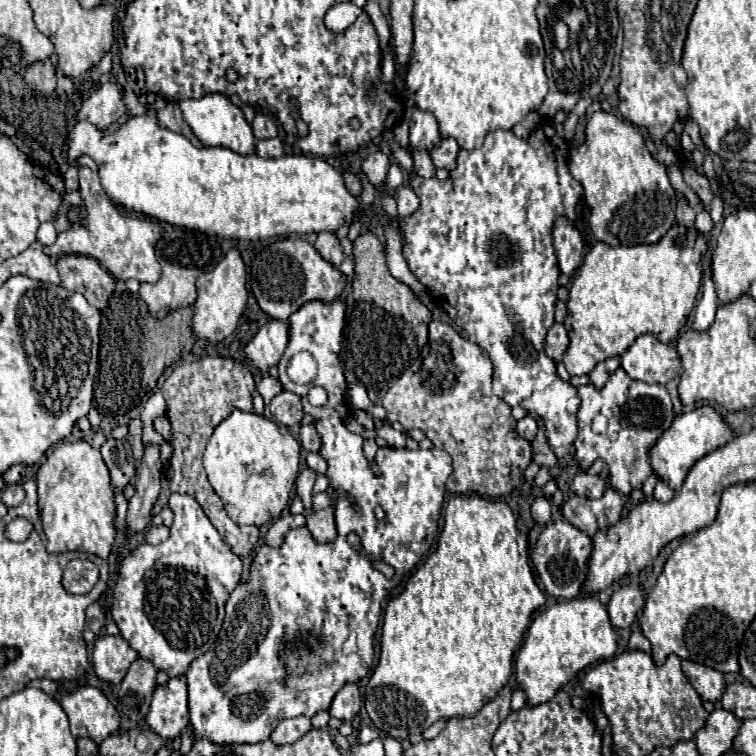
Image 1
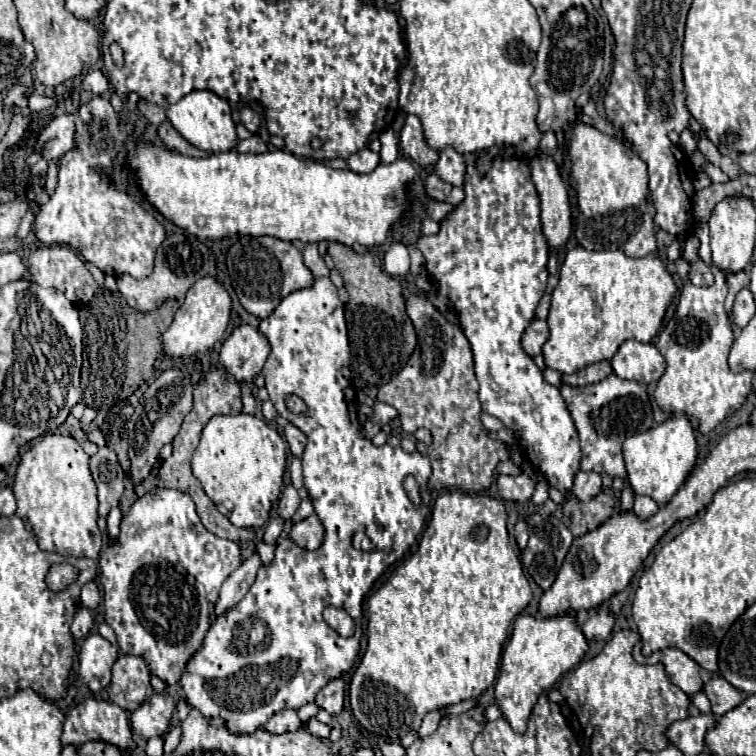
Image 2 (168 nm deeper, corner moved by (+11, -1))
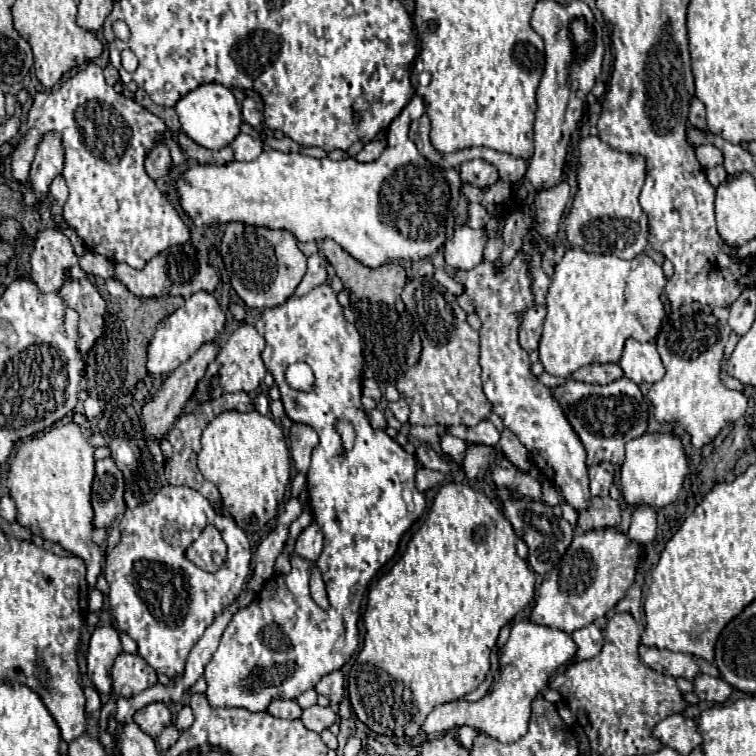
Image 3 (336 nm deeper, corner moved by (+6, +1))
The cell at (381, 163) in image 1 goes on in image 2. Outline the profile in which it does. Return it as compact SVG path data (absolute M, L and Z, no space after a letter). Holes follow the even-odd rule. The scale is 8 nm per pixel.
M368 147L353 153L347 159L347 167L355 173L369 173L369 171L373 171L373 167L377 167L377 163L379 163L379 153Z

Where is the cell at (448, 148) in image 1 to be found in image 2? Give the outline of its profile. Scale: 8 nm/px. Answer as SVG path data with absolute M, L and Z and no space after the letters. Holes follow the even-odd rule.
M447 147L439 153L439 161L437 161L437 167L435 167L435 173L455 185L455 187L461 187L465 183L465 169L467 169L467 163L465 163L465 157L461 153L457 153L455 149Z

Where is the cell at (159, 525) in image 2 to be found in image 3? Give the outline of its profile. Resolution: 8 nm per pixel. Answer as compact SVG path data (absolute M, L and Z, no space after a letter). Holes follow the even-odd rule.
M164 485L152 501L142 503L134 509L126 509L118 527L122 531L122 539L106 555L103 571L108 581L107 600L110 603L110 613L116 619L116 625L138 643L138 655L144 657L146 661L150 659L150 667L154 667L156 673L164 673L166 677L176 679L184 673L186 655L190 653L192 645L202 637L204 629L212 623L216 613L220 613L226 603L232 603L236 595L246 587L248 575L252 571L250 541L246 533L232 521L232 517L214 513L212 505L198 491L176 485ZM208 523L214 523L218 527L228 547L226 561L216 573L202 571L186 557L186 549L192 545L196 537L200 537L202 529Z

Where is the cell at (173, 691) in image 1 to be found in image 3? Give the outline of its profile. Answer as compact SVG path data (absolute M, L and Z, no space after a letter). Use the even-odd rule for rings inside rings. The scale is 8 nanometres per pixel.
M150 703L134 715L134 721L146 735L156 739L162 733L162 729L172 723L172 715L164 703Z

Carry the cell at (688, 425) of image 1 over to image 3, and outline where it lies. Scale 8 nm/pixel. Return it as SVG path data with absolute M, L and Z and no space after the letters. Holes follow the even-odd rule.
M674 431L668 433L644 433L626 443L626 459L620 467L622 495L628 505L652 505L656 509L676 501L682 483L688 475L688 457L682 441Z

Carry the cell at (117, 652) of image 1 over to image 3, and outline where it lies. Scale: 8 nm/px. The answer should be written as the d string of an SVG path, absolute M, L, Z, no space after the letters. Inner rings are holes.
M96 627L90 637L86 659L88 659L88 679L94 683L100 695L108 697L112 691L110 669L114 665L114 659L120 653L122 653L122 645L120 645L116 629L114 627Z

